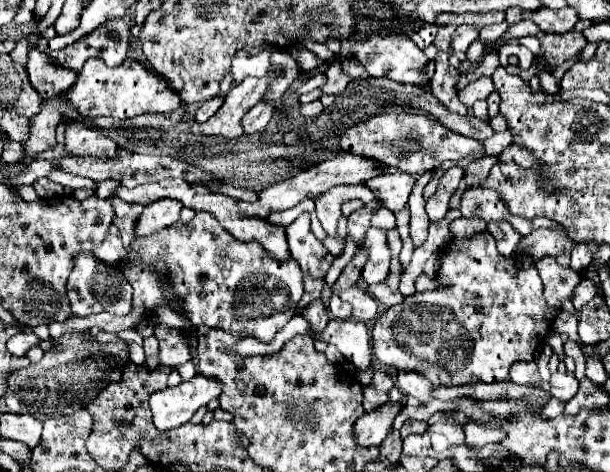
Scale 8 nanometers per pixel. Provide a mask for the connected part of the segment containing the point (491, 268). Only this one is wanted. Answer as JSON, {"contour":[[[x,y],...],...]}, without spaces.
{"contour":[[[480,232],[474,234],[470,238],[452,238],[442,254],[440,254],[440,268],[436,274],[438,280],[438,288],[430,290],[430,292],[422,292],[422,294],[412,294],[408,298],[404,298],[402,304],[392,306],[390,310],[386,310],[374,324],[372,330],[372,342],[374,342],[374,356],[376,362],[380,364],[388,364],[394,368],[404,368],[404,370],[414,370],[418,374],[422,374],[424,378],[428,378],[434,386],[442,384],[442,386],[464,386],[464,384],[476,384],[476,382],[486,382],[486,384],[494,384],[494,382],[504,382],[510,378],[510,366],[514,362],[522,362],[522,360],[534,360],[534,352],[538,350],[538,346],[542,346],[546,342],[546,338],[552,332],[552,322],[556,320],[556,316],[552,316],[552,308],[548,308],[544,296],[542,296],[542,282],[540,276],[536,272],[534,262],[528,256],[522,256],[522,262],[516,262],[516,256],[502,256],[496,250],[496,242],[494,236],[490,232]]]}

